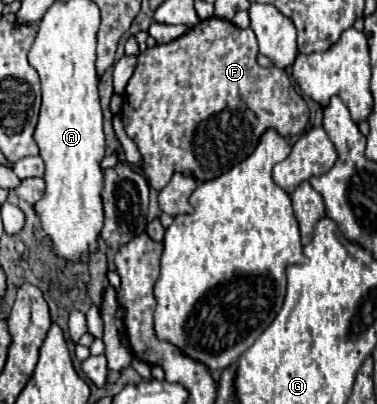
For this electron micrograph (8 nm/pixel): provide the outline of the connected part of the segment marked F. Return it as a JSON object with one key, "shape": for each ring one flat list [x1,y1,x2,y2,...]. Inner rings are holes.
{"shape":[[218,17,204,19,196,27,192,27,186,35,182,35,180,39,174,39,170,43,160,43,160,45,156,45,152,49,146,49,144,53,138,55,138,63,136,63,134,75,130,77,130,81,126,85,126,91,124,91,122,123,124,123,124,129,126,129,128,137,138,145,138,151,142,155,142,173,146,175,146,179,148,179,152,189,160,191,162,187,166,187,166,183,170,181,170,177,174,173,182,173,182,175,194,177,196,181,210,181,210,179,230,171,230,167,236,167,238,163,242,163,246,157,250,157,254,153,254,147,258,145,260,137,268,129,278,131,282,137,294,137,294,135,300,135,306,129,308,105,302,99,302,95,296,91,296,87,292,85,288,73,284,69,278,69,278,67,260,67,256,63,256,55,258,55,258,41,256,41,254,31,252,29,238,29,230,21,218,19]]}

